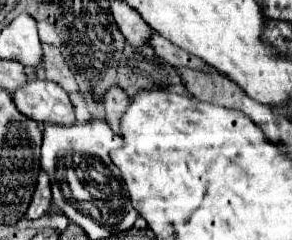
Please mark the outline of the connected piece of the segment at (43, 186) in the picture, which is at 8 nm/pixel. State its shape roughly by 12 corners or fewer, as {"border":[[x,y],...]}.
{"border":[[42,172],[26,218],[40,218],[50,208],[50,180]]}

